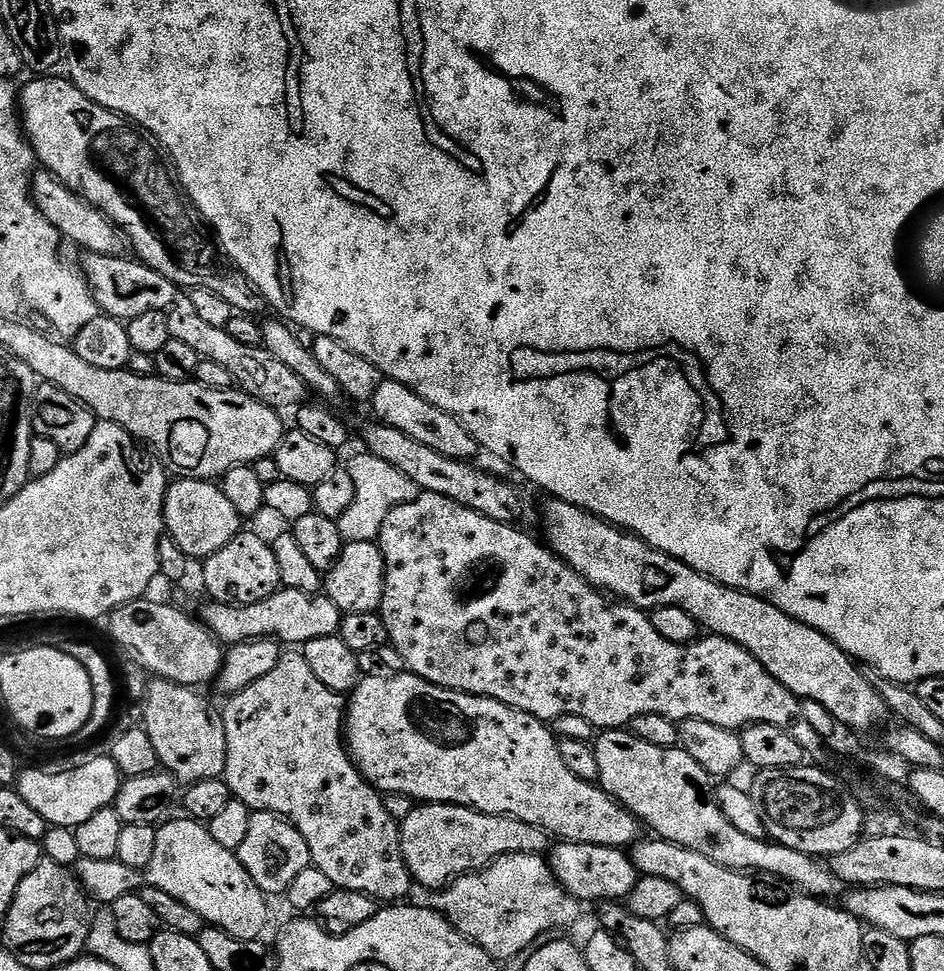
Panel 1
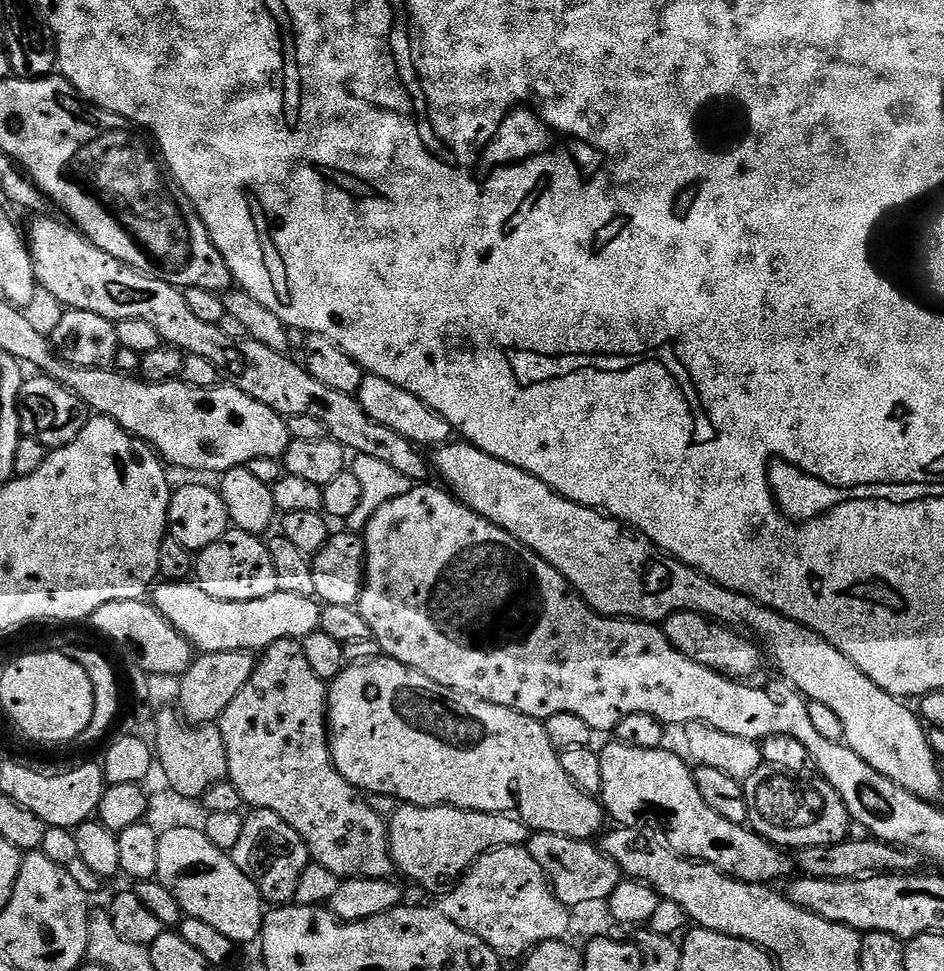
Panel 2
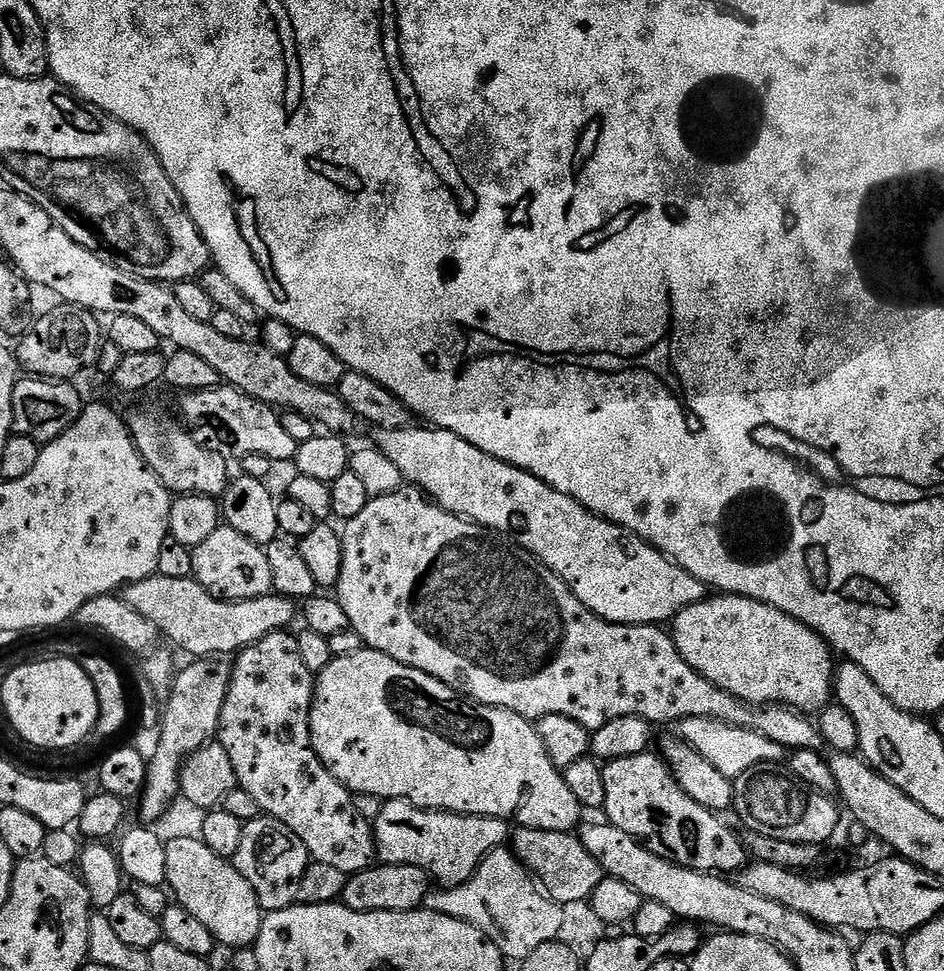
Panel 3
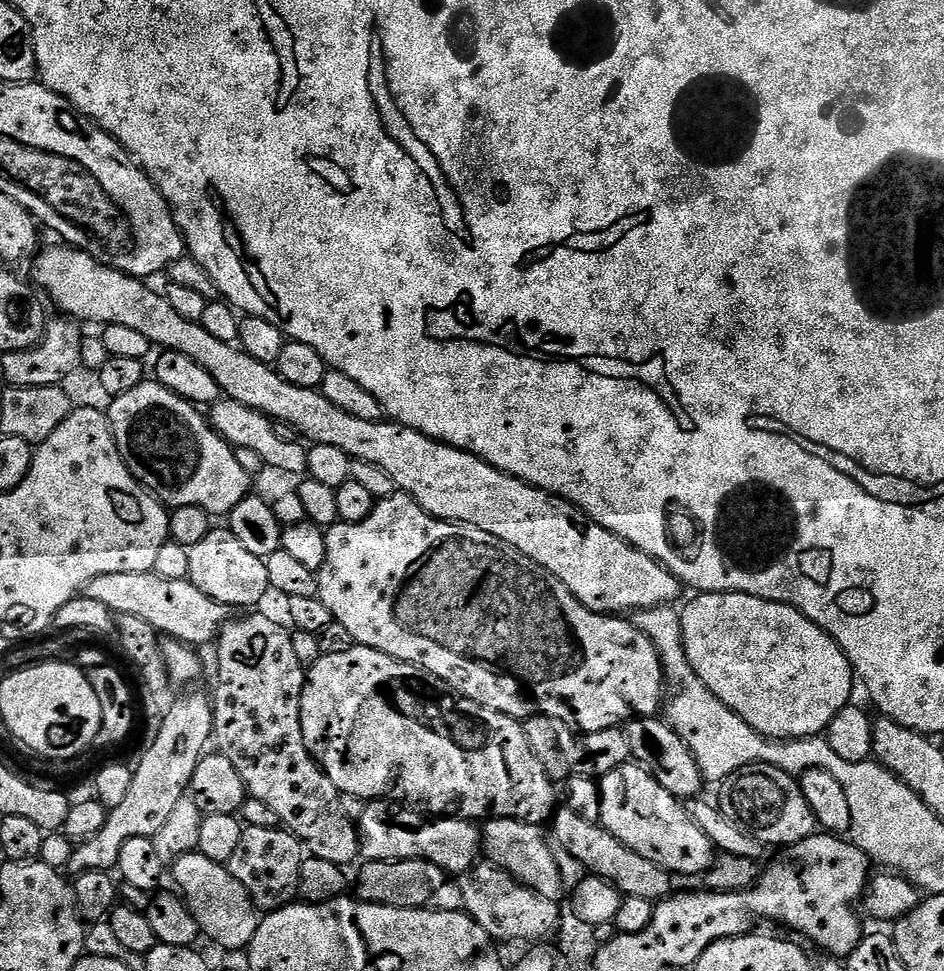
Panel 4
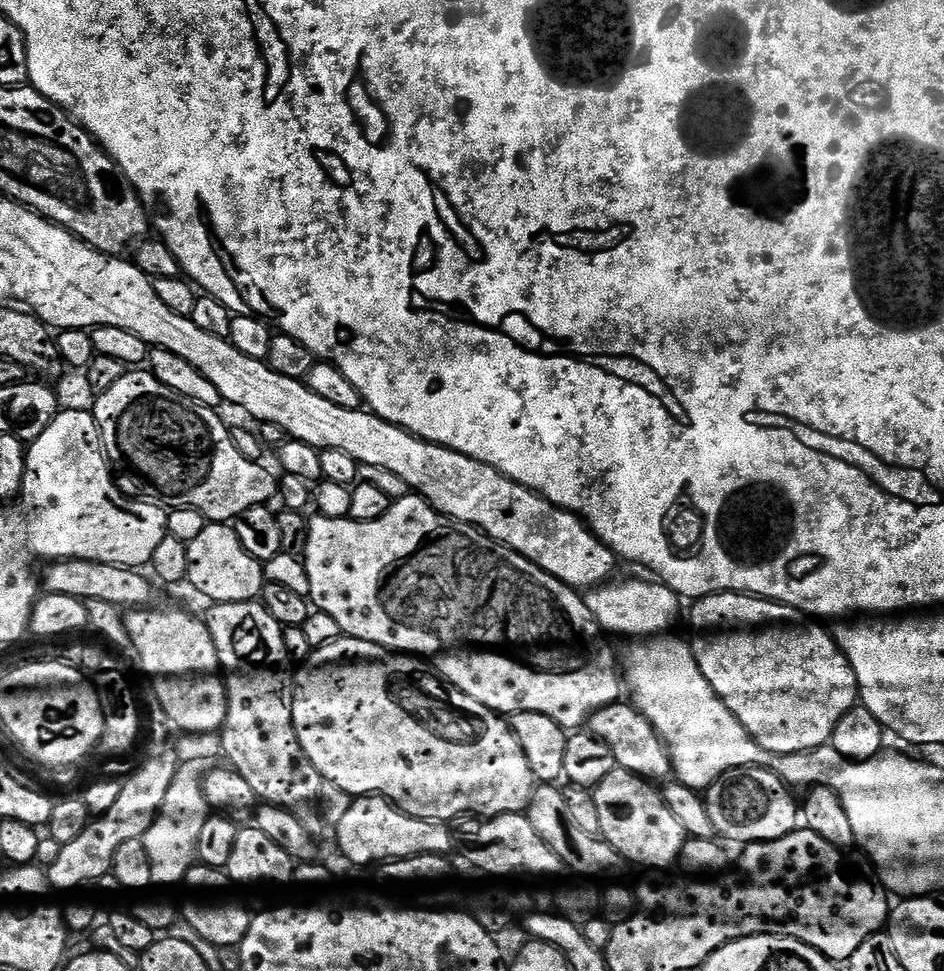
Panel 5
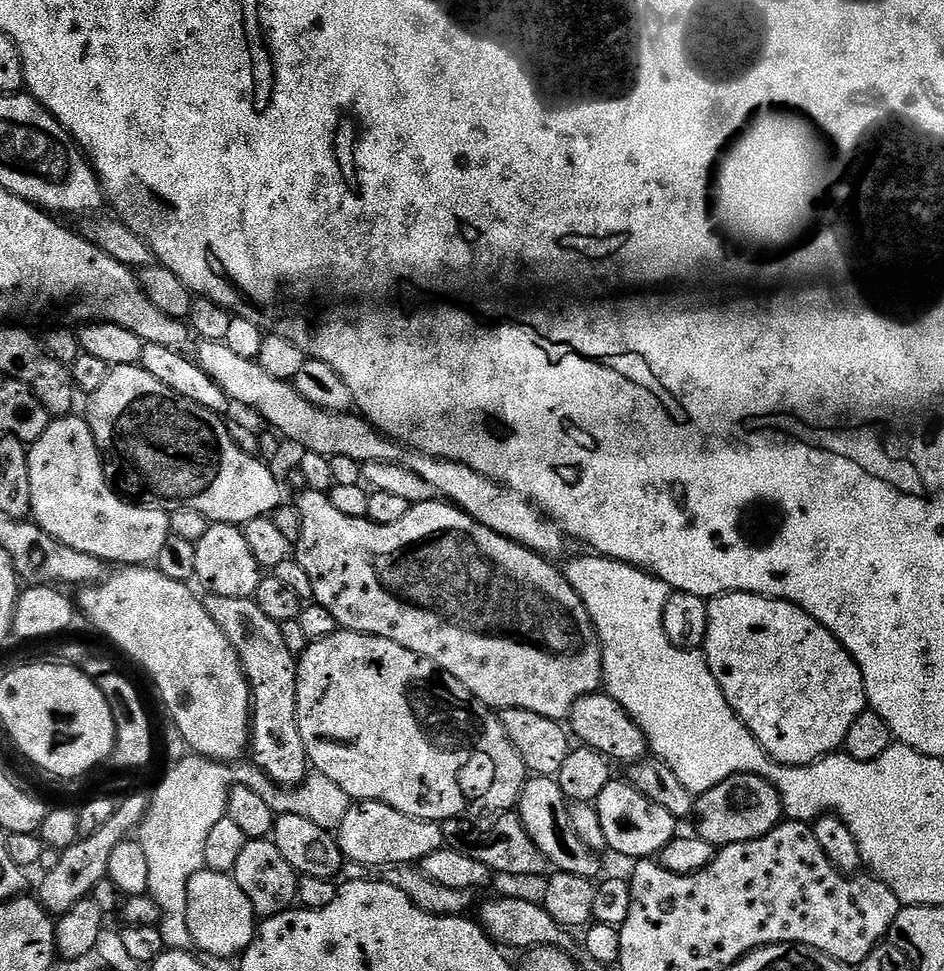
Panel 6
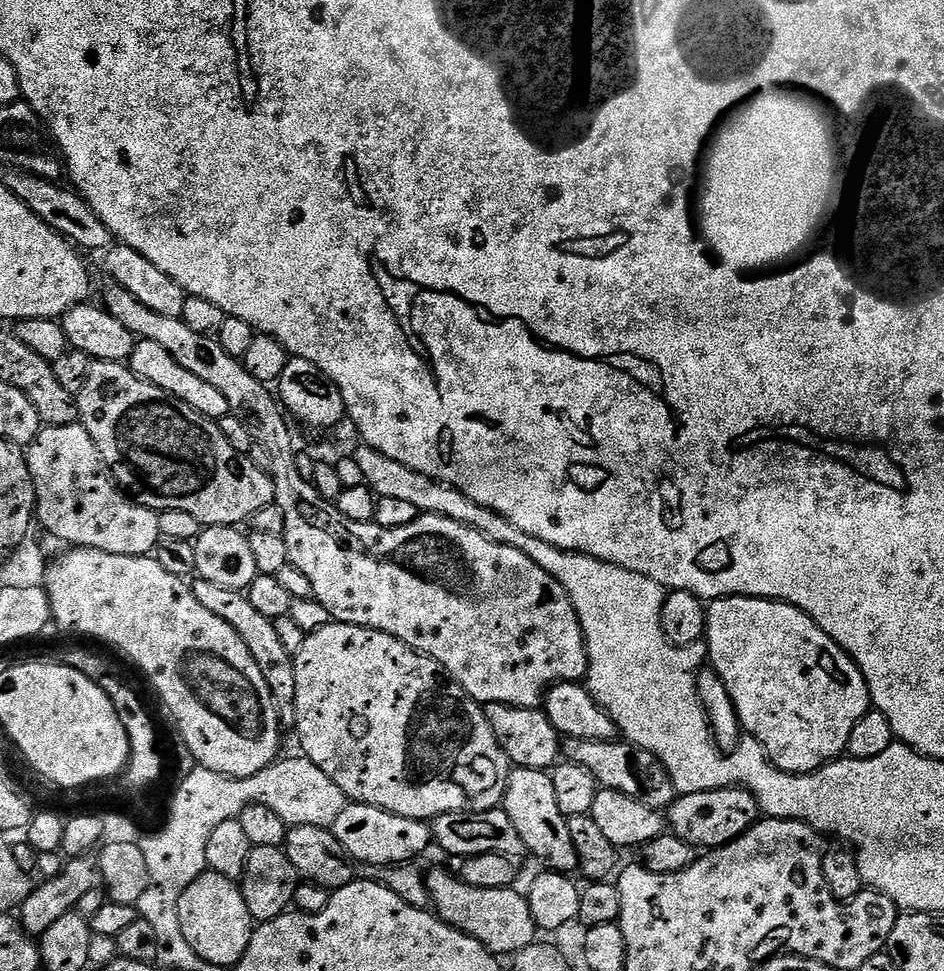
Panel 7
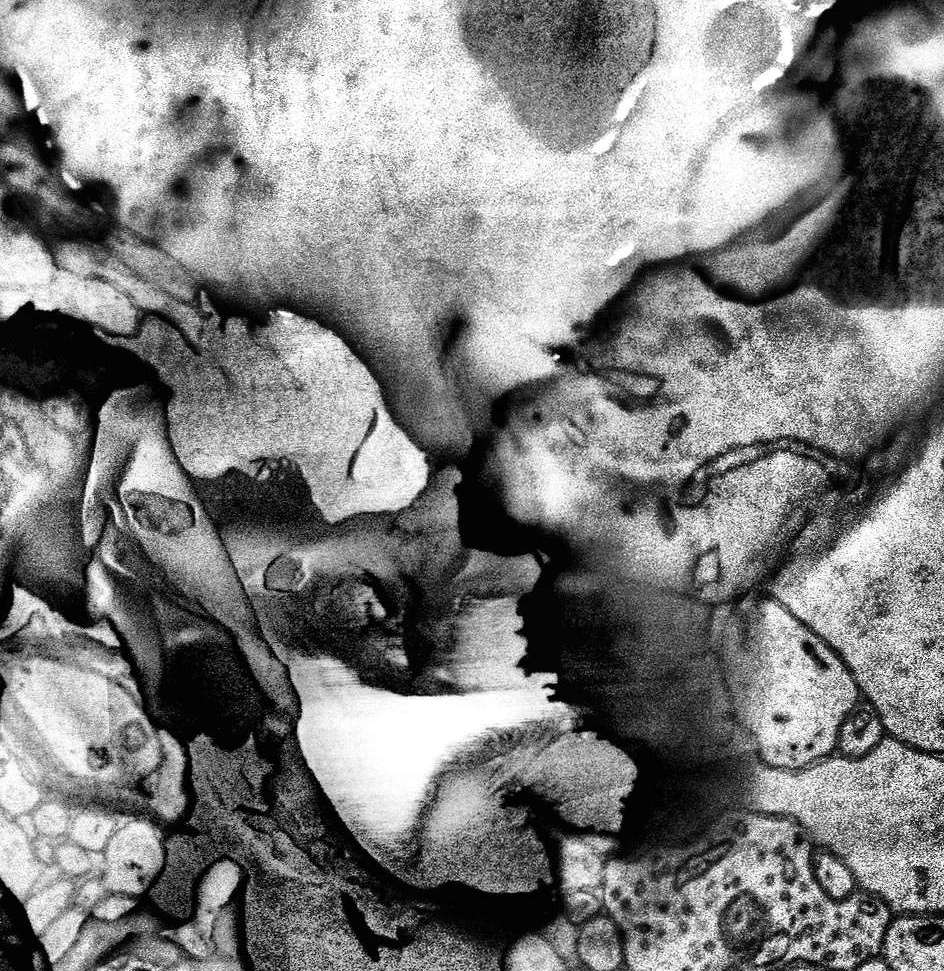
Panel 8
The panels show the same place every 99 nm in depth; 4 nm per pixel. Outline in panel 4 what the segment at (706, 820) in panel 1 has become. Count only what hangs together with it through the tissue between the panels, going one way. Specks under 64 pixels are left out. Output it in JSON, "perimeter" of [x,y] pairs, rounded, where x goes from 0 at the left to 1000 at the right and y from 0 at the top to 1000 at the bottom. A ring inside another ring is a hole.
{"perimeter":[[[666,785],[655,789],[655,793],[646,793],[646,797],[635,800],[636,817],[638,818],[638,834],[636,847],[643,857],[650,859],[655,867],[659,867],[672,880],[680,880],[680,884],[689,884],[697,892],[701,892],[707,898],[720,902],[737,902],[749,899],[756,889],[756,870],[748,859],[731,842],[728,831],[717,824],[710,814],[706,814],[686,795],[681,787]]]}

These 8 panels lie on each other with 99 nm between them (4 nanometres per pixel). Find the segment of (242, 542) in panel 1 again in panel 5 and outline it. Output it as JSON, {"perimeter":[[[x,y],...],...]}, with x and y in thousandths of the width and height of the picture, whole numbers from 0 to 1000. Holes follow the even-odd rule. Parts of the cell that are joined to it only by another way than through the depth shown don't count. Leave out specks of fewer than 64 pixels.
{"perimeter":[[[237,538],[217,539],[214,550],[210,554],[198,557],[199,562],[199,595],[198,600],[204,601],[214,613],[220,617],[220,620],[238,622],[239,620],[261,620],[262,618],[271,618],[280,609],[281,595],[280,583],[274,577],[270,577],[256,562],[252,554],[249,543],[243,542]]]}

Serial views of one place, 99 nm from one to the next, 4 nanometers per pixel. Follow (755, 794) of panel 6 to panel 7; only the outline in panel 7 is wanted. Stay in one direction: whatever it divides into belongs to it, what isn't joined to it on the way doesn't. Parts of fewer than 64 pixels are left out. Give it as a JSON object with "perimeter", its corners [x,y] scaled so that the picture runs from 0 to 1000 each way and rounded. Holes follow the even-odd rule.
{"perimeter":[[[753,812],[726,820],[717,819],[716,825],[706,834],[706,849],[711,860],[738,875],[753,875],[769,871],[806,843],[805,827],[792,812]]]}

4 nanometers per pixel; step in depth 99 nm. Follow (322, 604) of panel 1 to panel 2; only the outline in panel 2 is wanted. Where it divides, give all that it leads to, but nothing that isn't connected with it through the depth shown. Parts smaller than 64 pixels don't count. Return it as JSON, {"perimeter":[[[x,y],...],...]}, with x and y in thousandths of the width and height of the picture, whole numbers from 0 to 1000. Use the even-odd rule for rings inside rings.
{"perimeter":[[[199,597],[169,599],[160,607],[159,620],[203,662],[204,668],[217,671],[274,673],[290,661],[321,659],[339,646],[340,623],[329,614],[291,610],[283,616],[265,620],[239,620],[235,616],[222,616],[211,601]]]}

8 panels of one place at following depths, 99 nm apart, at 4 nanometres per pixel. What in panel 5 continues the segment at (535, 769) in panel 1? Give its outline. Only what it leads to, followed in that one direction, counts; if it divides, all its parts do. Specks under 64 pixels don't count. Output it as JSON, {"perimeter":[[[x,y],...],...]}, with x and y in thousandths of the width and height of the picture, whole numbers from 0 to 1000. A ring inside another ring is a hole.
{"perimeter":[[[374,655],[359,658],[352,659],[340,667],[338,664],[331,675],[321,681],[319,688],[322,689],[318,693],[316,691],[313,693],[309,715],[309,738],[316,764],[324,781],[328,781],[333,793],[337,793],[337,797],[343,800],[346,806],[367,814],[367,818],[371,818],[374,822],[406,820],[430,838],[448,844],[482,847],[497,838],[505,842],[520,842],[541,836],[555,836],[558,833],[570,811],[570,804],[561,793],[561,785],[557,785],[557,777],[553,777],[553,768],[549,768],[549,760],[542,755],[541,745],[533,736],[511,727],[511,723],[502,723],[498,715],[489,715],[489,711],[485,711],[477,701],[463,694],[457,683],[448,679],[438,678],[432,674],[416,674],[409,667],[401,667],[399,663],[392,661],[383,661]]]}

